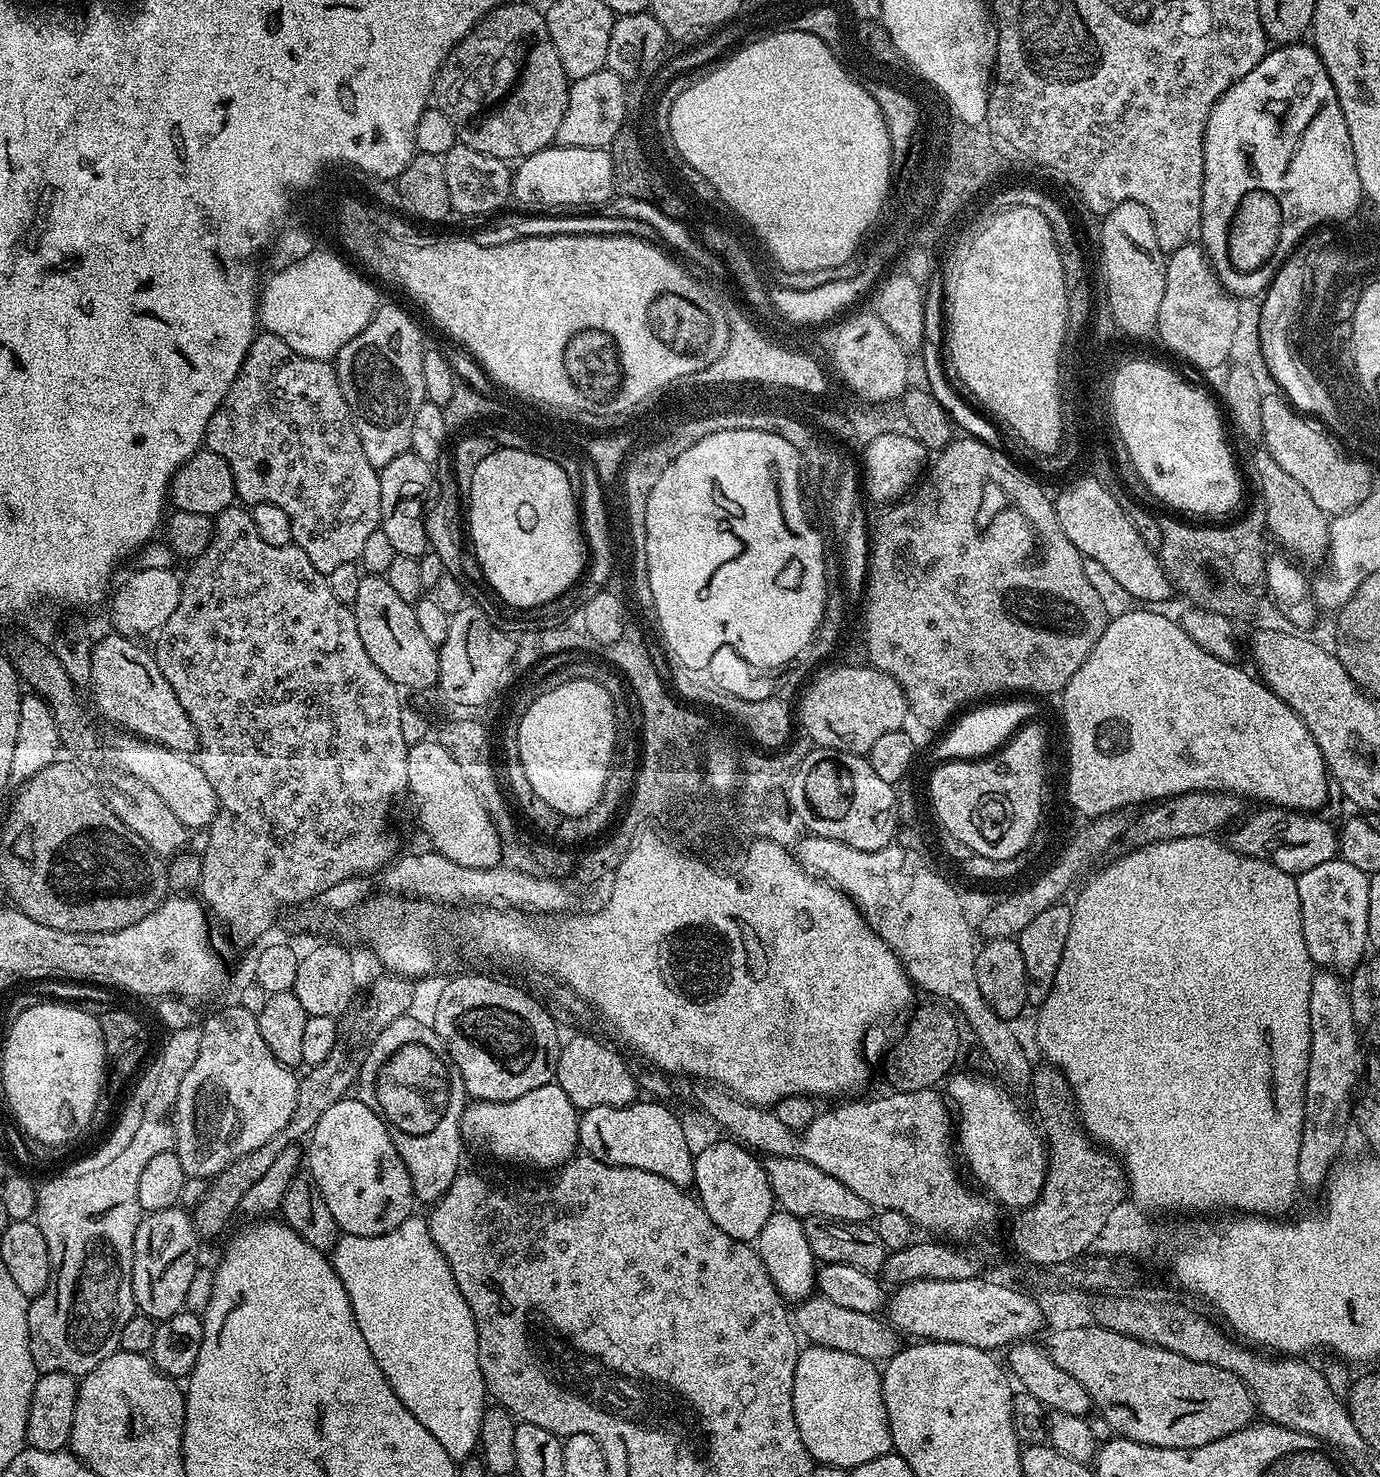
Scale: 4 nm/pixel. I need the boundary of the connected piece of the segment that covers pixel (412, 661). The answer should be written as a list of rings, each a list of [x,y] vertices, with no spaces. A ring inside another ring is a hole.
[[[380,574],[361,575],[358,582],[358,598],[354,605],[358,638],[370,654],[370,662],[390,678],[401,689],[437,687],[439,678],[439,654],[437,645],[426,638],[418,627],[416,609],[402,602],[399,594],[391,588],[390,582]]]

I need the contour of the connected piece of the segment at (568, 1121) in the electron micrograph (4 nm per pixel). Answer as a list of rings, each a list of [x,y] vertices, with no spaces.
[[[550,1083],[510,1102],[469,1103],[460,1115],[460,1138],[465,1145],[481,1148],[496,1160],[529,1160],[536,1168],[559,1169],[580,1148],[580,1116],[566,1098],[566,1090]]]

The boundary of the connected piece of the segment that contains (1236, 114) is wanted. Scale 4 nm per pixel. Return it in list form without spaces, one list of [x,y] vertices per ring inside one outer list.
[[[1297,42],[1273,47],[1230,90],[1226,90],[1223,96],[1210,110],[1210,118],[1206,122],[1204,131],[1204,185],[1202,186],[1202,214],[1200,215],[1200,227],[1198,240],[1208,254],[1212,266],[1216,270],[1216,276],[1220,279],[1220,285],[1237,298],[1245,296],[1260,296],[1268,285],[1276,279],[1276,271],[1284,265],[1284,261],[1297,248],[1306,236],[1313,231],[1312,227],[1331,225],[1331,220],[1347,221],[1361,207],[1364,188],[1360,185],[1358,170],[1354,162],[1354,146],[1350,142],[1350,130],[1346,126],[1346,118],[1342,114],[1342,106],[1338,103],[1338,94],[1334,90],[1334,82],[1330,82],[1330,74],[1317,54],[1315,47],[1308,42]]]

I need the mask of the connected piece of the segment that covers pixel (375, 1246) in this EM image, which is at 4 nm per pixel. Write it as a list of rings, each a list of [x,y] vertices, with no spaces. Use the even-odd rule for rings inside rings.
[[[413,1214],[406,1218],[406,1222],[402,1222],[402,1226],[381,1236],[341,1235],[340,1241],[336,1243],[336,1249],[330,1253],[330,1259],[338,1278],[342,1278],[342,1286],[346,1286],[352,1313],[358,1322],[358,1330],[362,1330],[362,1338],[366,1338],[366,1346],[370,1346],[370,1354],[374,1354],[374,1362],[378,1362],[386,1382],[390,1382],[394,1394],[398,1394],[398,1402],[402,1402],[402,1406],[406,1406],[406,1410],[410,1410],[410,1414],[414,1414],[414,1418],[418,1418],[418,1422],[422,1422],[422,1426],[426,1426],[426,1430],[430,1430],[430,1434],[434,1434],[434,1438],[438,1438],[442,1450],[446,1450],[446,1454],[450,1454],[452,1460],[467,1461],[471,1457],[468,1455],[471,1452],[473,1455],[480,1443],[482,1414],[486,1407],[482,1366],[478,1366],[478,1330],[474,1322],[474,1314],[462,1298],[462,1294],[458,1290],[458,1282],[454,1282],[454,1274],[450,1274],[450,1266],[446,1262],[446,1258],[438,1250],[438,1246],[434,1246],[434,1238],[430,1238],[427,1219],[423,1215]]]

